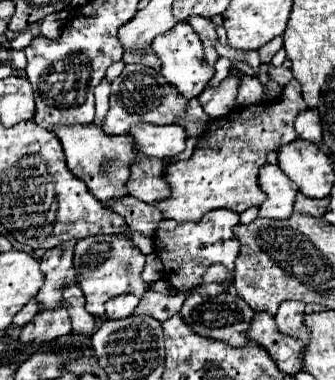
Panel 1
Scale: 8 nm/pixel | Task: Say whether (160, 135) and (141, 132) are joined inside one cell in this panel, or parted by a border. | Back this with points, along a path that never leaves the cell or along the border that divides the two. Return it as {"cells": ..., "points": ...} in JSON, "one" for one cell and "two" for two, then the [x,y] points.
{"cells":"one","points":[[158,139]]}

